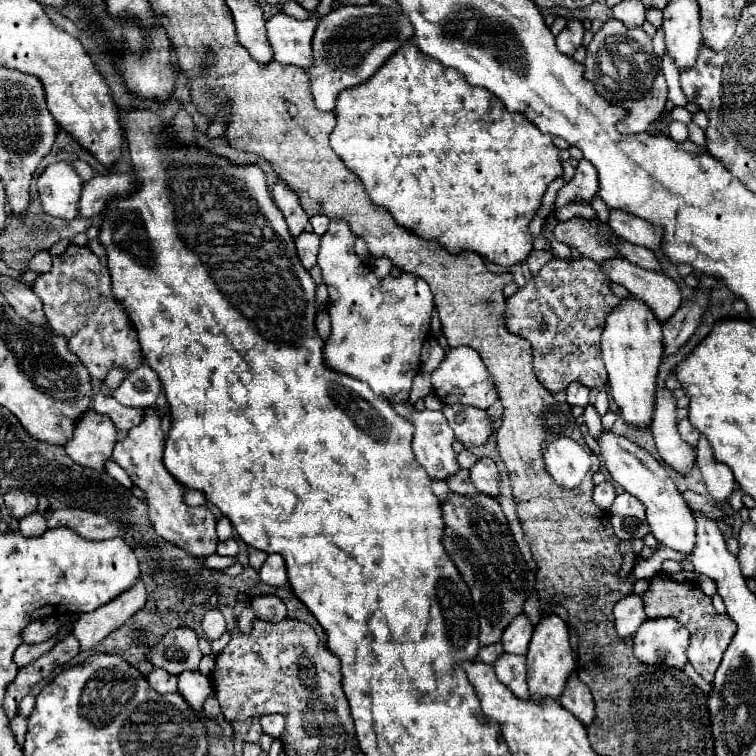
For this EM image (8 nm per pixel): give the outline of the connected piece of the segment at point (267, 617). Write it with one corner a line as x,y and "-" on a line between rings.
276,595
252,597
252,609
254,609
254,615
264,621
278,623
286,619
286,605

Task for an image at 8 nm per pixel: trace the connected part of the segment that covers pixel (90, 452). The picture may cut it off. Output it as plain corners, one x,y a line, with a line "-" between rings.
90,409
80,415
74,425
72,437
64,445
66,453
80,465
104,471
104,461
112,457
112,447
116,443
116,429
106,415

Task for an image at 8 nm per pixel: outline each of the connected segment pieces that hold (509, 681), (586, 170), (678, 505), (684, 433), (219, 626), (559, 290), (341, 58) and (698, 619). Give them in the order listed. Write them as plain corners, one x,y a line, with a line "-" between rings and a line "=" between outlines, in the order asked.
502,653
494,661
494,671
498,681
512,689
516,697
528,697
528,683
526,683
526,657
=
584,158
579,161
574,177
564,187
558,189
558,195
554,201
554,207
558,207
558,209
564,205
570,205
576,199
590,200
599,191
596,169
=
604,429
600,433
598,447
600,447
600,453
604,457
610,477
618,485
622,485
630,495
634,495
636,499
640,499
644,503
646,521
650,525
652,535
660,543
668,545
670,549
676,549
680,553
690,553
696,543
696,521
694,521
690,507
682,499
680,491
676,489
676,485
672,483
672,479
668,477
668,473
660,465
660,461
654,459
648,451
644,451
636,443
632,443
630,439
626,439
624,435
616,435
610,429
=
688,417
678,423
678,431
680,431
680,437
682,437
688,445
696,447
696,443
698,443
698,439
700,439
700,431
690,423
=
216,609
208,611
208,613
204,615
204,619
202,619
202,629
204,629
204,633
206,633
206,637
208,637
210,641
220,639
222,633
226,631
226,621
224,621
222,613
216,611
=
554,257
516,295
506,299
506,327
510,333
530,341
534,373
550,393
566,389
570,381
580,381
590,389
606,385
600,335
606,313
620,303
608,285
610,279
600,271
596,261
576,257
570,265
=
348,5
330,11
316,27
312,39
312,69
306,69
314,103
320,111
332,111
342,89
360,85
412,37
412,25
400,7
=
654,575
648,579
650,587
648,591
642,595
644,601
644,611
648,619
660,619
660,617
674,617
676,621
680,621
682,625
688,627
690,631
690,647
688,647
688,661
690,665
708,681
712,683
714,679
714,671
718,669
722,655
726,651
726,647
730,645
734,633
736,633
736,625
728,615
720,615
716,613
714,605
712,605
712,597
704,595
704,591
698,587
698,583
694,581
686,581
680,583
672,577
666,575

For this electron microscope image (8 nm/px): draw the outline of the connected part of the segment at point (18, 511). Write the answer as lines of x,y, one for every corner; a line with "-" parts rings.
12,489
4,495
4,503
6,503
6,509
10,511
10,517
12,519
22,519
30,513
36,511
38,507
38,497
30,491
22,491
22,489

